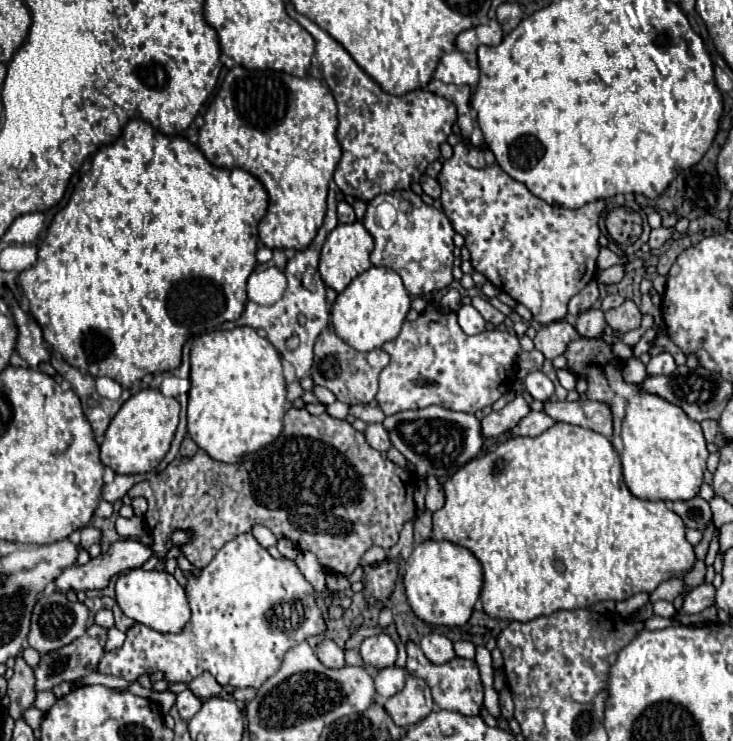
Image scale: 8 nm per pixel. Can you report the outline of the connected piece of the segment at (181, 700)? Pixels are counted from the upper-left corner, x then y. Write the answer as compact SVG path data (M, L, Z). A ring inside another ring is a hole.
M184 690L176 696L176 706L178 706L178 712L184 720L190 720L202 706L202 698L198 698L192 690Z

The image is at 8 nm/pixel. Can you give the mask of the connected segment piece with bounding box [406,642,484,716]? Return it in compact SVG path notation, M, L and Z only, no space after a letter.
M406 644L408 650L408 672L412 676L420 676L432 690L432 698L434 702L444 708L444 710L454 710L460 712L464 716L480 716L482 712L482 704L484 704L484 686L480 680L480 672L474 660L464 660L464 658L454 658L452 662L446 664L432 664L428 658L424 658L422 650L418 644Z

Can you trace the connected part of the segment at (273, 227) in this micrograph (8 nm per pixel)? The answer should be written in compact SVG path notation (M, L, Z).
M234 66L226 74L204 120L206 122L200 128L198 138L198 148L204 156L214 166L242 168L252 176L258 176L270 196L268 212L258 226L262 244L272 250L306 248L314 240L316 230L322 226L328 182L332 180L334 168L342 156L342 146L336 138L336 102L330 90L312 76L296 78L276 70L246 70L242 66Z

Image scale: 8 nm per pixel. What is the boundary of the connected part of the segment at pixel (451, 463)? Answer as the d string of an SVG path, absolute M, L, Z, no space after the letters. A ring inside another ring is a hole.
M428 406L422 410L406 410L384 420L384 428L390 432L390 440L396 450L400 450L408 462L414 464L416 474L426 480L426 476L448 478L460 466L476 458L484 446L480 420L474 414L454 412L442 406Z

